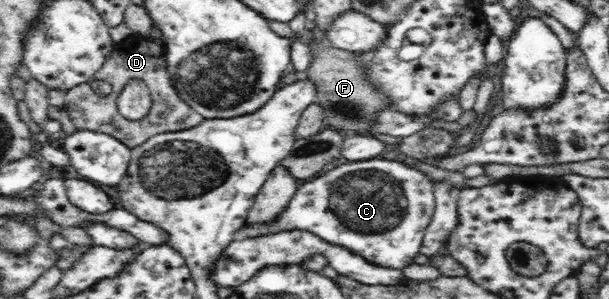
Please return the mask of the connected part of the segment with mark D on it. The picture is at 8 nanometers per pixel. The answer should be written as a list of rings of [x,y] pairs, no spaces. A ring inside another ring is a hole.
[[[131,34],[127,39],[116,44],[114,52],[102,64],[102,68],[96,72],[94,78],[108,82],[112,86],[111,94],[106,96],[96,94],[90,83],[78,84],[67,90],[65,94],[65,103],[62,108],[68,111],[68,116],[77,130],[90,130],[112,135],[116,137],[116,140],[133,149],[158,133],[194,128],[204,119],[178,95],[173,80],[170,79],[170,73],[166,70],[165,48],[161,42],[153,41],[150,37]],[[136,83],[143,83],[149,89],[152,95],[152,106],[144,118],[128,120],[119,113],[116,98]]]

